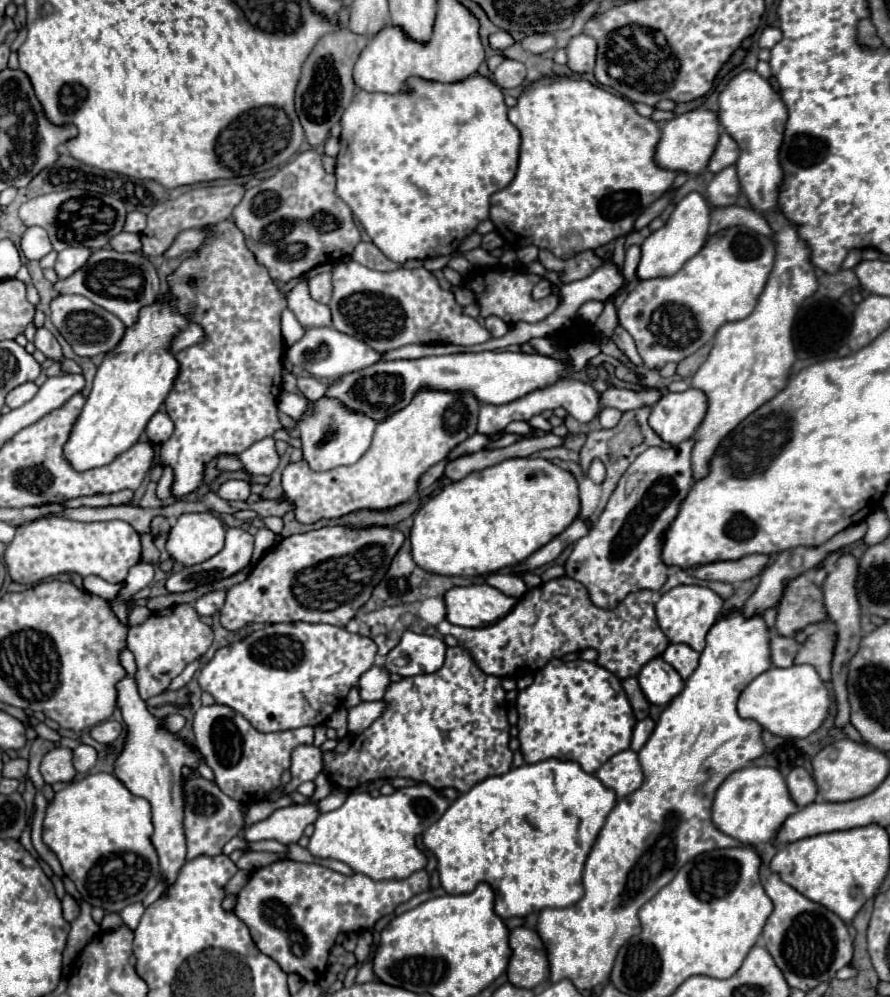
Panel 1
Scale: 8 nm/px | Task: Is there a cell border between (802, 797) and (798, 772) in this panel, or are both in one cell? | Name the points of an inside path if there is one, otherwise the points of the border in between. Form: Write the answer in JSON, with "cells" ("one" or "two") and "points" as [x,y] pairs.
{"cells":"one","points":[[807,780]]}

